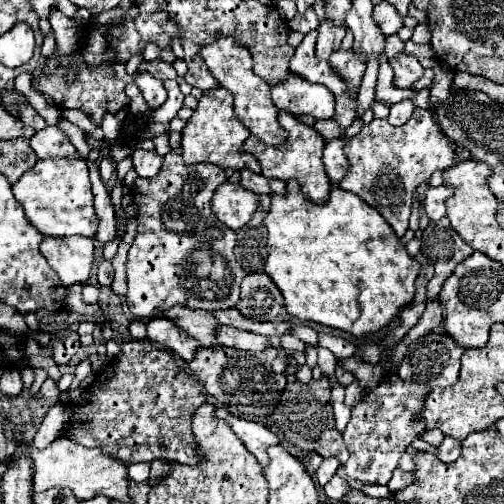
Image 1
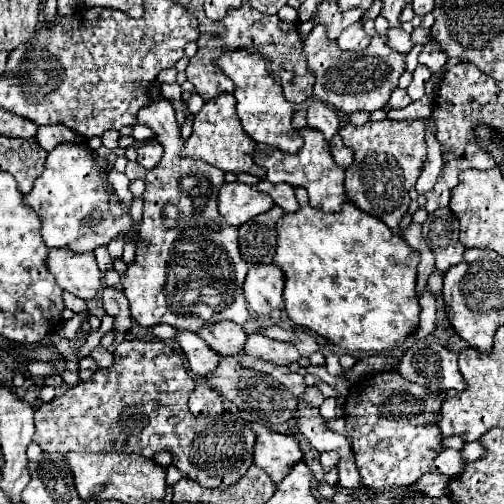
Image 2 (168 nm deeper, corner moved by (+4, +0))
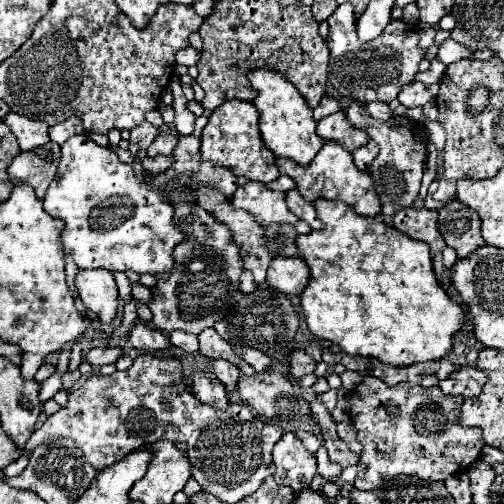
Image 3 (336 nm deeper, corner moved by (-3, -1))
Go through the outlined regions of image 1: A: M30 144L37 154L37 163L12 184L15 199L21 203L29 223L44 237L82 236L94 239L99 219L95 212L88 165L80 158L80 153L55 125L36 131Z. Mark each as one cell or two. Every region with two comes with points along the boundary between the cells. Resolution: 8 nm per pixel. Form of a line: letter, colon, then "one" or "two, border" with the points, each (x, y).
A: two, border (78, 156), (49, 156), (38, 160)

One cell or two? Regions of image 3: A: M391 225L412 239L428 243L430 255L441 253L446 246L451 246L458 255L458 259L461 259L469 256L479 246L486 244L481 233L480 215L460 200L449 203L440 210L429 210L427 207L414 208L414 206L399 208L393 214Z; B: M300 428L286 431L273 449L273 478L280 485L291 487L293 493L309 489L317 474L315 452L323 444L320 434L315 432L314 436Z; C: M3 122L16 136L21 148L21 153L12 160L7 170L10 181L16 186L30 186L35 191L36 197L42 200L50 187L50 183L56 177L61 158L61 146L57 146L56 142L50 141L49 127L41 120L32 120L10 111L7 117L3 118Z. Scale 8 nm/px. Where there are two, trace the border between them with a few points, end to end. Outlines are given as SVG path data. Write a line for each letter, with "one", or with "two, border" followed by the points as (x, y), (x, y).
A: two, border (439, 210), (437, 215), (438, 230), (441, 238), (447, 245)
B: two, border (293, 432), (303, 444), (314, 453)
C: two, border (49, 141), (29, 151), (21, 151)

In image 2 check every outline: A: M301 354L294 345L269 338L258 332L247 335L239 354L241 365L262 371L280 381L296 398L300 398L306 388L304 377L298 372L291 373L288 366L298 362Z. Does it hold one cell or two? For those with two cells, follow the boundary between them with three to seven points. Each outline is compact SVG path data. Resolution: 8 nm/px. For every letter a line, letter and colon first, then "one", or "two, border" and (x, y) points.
A: two, border (240, 354), (245, 354), (253, 359), (261, 359), (287, 366)

